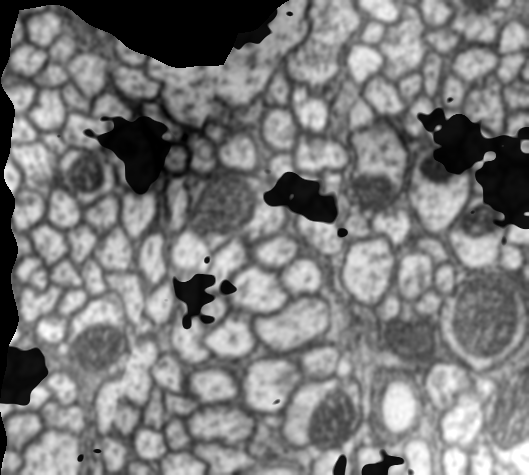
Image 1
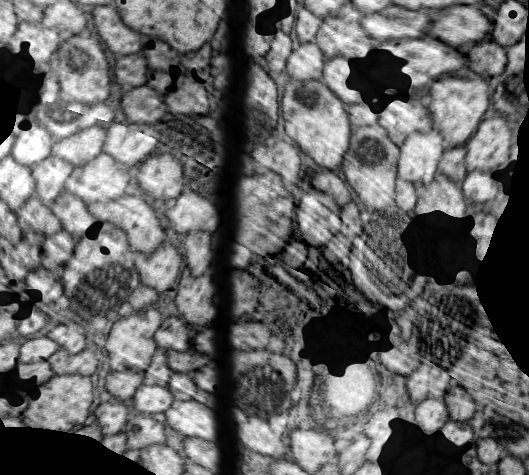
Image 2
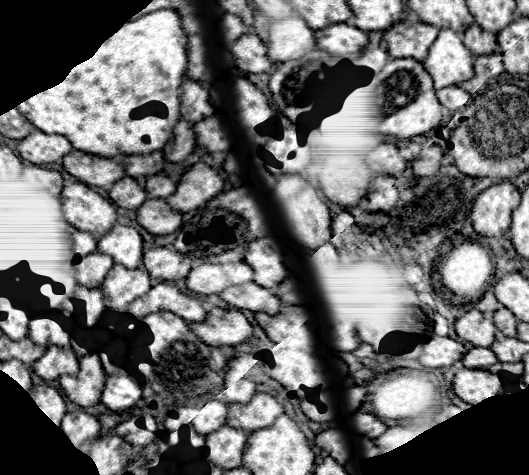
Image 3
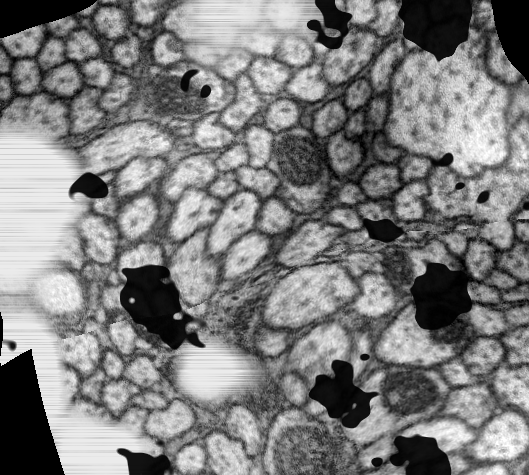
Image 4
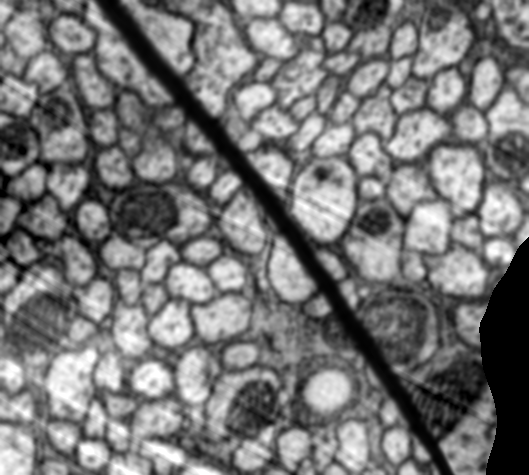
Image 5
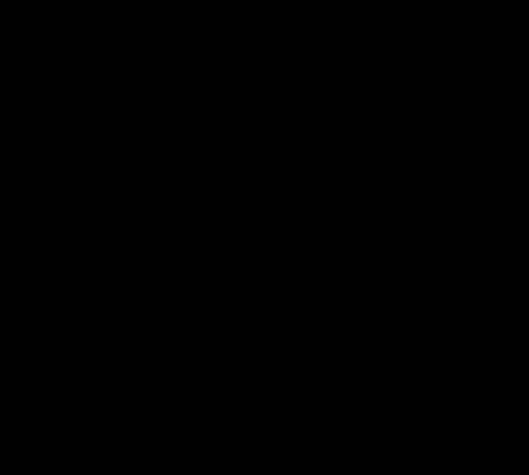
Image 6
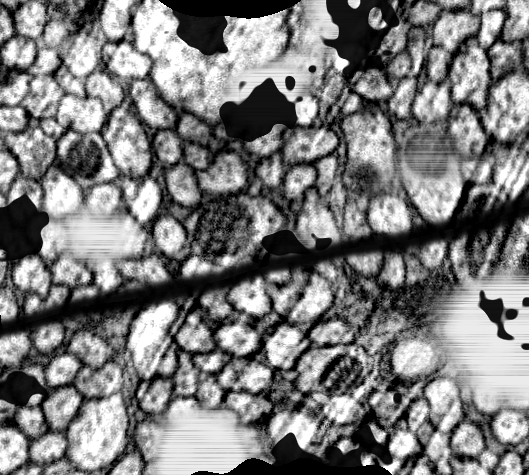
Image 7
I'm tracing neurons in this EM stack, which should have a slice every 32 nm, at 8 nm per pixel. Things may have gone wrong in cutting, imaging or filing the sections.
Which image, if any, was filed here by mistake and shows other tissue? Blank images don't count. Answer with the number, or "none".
none

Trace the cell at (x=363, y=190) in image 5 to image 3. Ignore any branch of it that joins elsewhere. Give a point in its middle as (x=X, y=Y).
(x=373, y=60)

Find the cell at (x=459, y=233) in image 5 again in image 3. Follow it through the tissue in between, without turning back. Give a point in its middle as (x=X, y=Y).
(x=480, y=42)

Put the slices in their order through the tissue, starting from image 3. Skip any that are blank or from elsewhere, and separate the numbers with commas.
3, 7, 4, 1, 2, 5

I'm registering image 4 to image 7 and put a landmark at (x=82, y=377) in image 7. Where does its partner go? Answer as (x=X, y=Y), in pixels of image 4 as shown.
(x=91, y=94)

